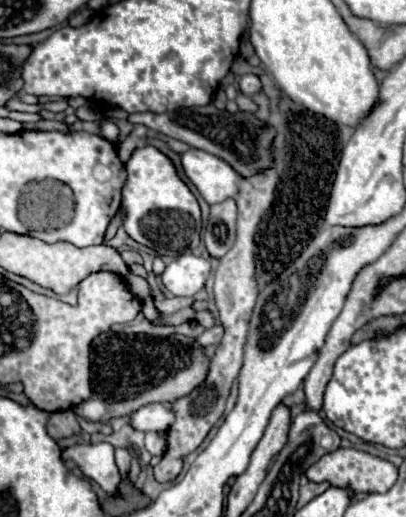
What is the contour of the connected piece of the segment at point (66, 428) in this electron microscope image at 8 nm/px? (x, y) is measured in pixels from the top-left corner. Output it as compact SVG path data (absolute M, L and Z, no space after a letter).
M72 410L52 412L50 416L52 416L52 424L48 422L48 434L50 434L54 440L60 440L60 438L66 438L66 436L72 436L72 434L80 432L76 414L74 414Z

